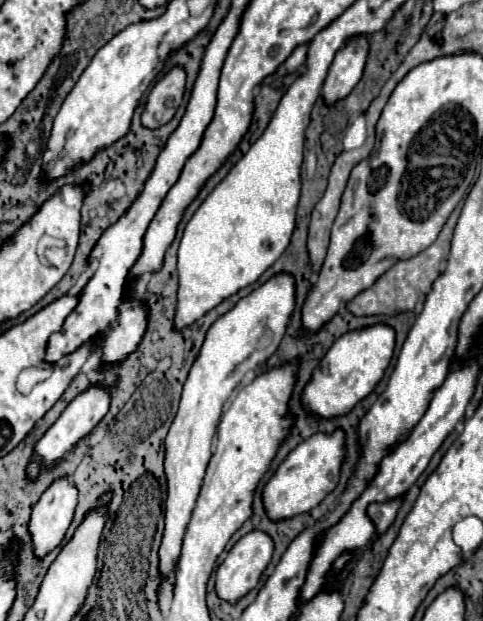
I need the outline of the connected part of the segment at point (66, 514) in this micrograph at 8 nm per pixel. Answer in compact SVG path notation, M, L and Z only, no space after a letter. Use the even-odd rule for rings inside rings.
M69 478L55 480L39 498L31 514L29 532L35 544L35 556L43 558L61 544L77 506L77 488Z

